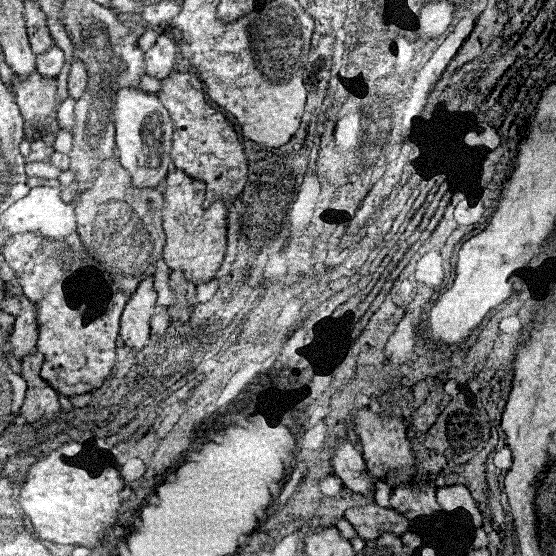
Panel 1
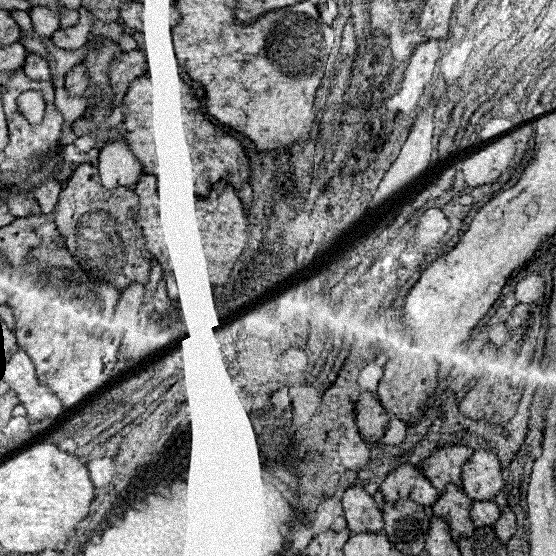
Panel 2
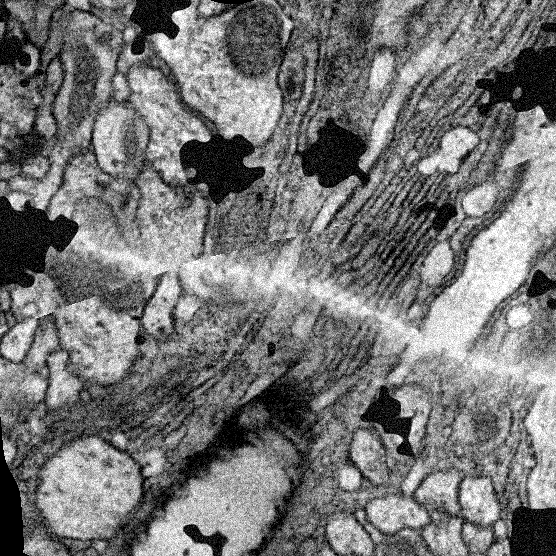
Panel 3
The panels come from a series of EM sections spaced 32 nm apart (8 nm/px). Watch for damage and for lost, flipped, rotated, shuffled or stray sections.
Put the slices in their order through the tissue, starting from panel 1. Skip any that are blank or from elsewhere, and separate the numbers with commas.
1, 3, 2

